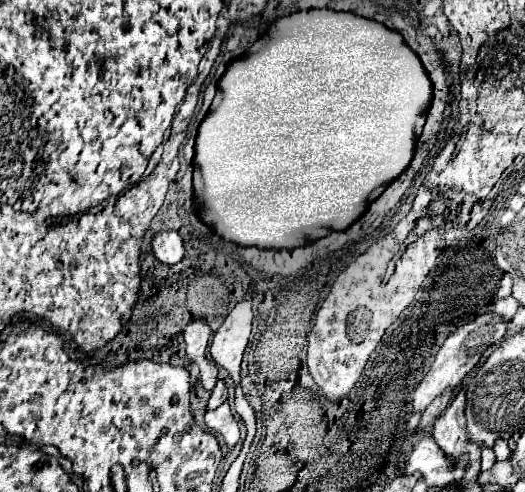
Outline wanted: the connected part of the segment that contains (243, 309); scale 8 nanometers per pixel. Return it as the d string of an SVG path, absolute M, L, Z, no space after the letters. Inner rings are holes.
M240 301L216 331L210 347L214 363L228 369L236 389L240 389L240 363L252 331L252 319L254 315L250 301Z

